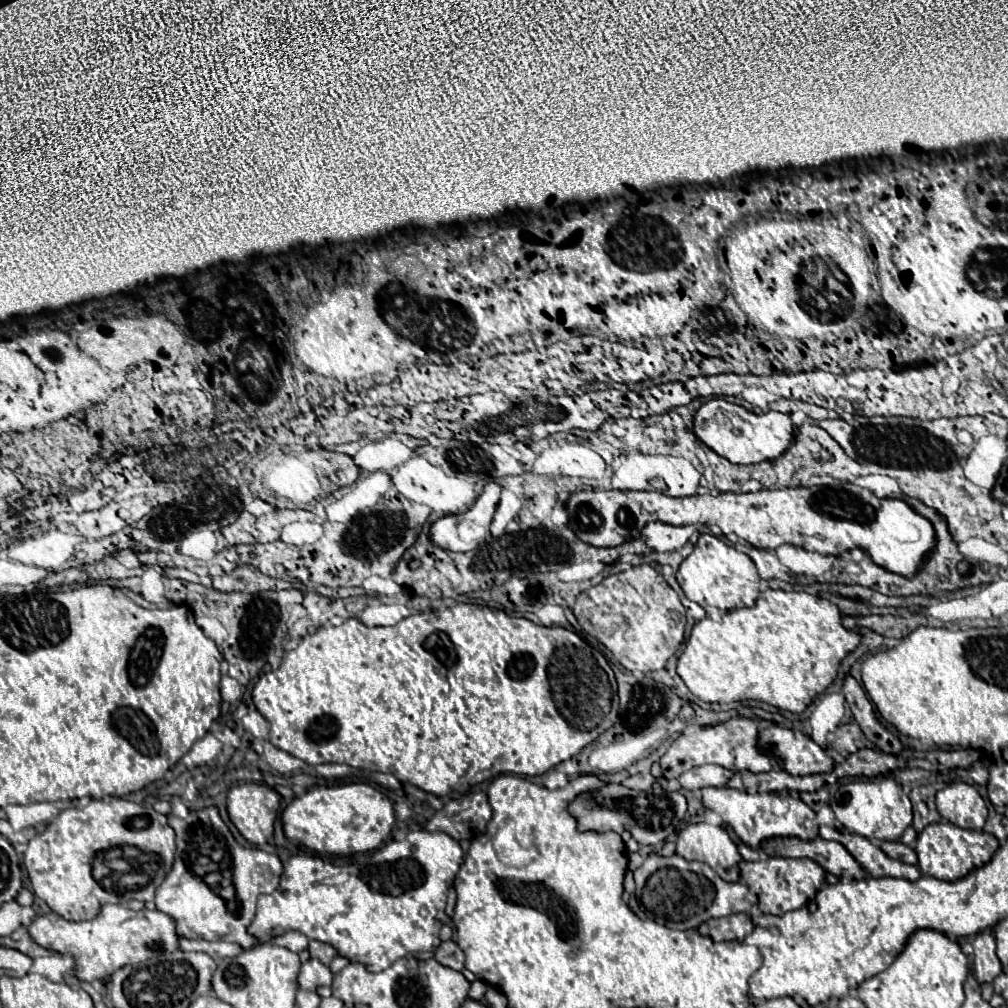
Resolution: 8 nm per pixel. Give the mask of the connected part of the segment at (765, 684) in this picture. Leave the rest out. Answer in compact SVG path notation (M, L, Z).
M768 589L750 609L728 611L718 623L708 617L698 621L678 657L676 671L692 695L708 703L764 701L790 713L802 713L816 695L826 691L838 673L840 661L854 651L858 643L860 635L842 627L840 611L830 601L804 591L786 593L782 589Z

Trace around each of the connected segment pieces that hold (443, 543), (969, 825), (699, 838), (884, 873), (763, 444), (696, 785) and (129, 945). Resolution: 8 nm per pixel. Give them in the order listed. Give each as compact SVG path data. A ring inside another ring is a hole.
M448 515L448 517L438 519L432 525L432 529L430 529L430 537L442 549L448 549L448 551L470 551L470 547L464 541L460 541L460 537L458 537L456 515Z
M952 783L938 791L936 807L946 821L962 829L982 829L988 815L984 799L968 783Z
M708 823L686 825L676 839L676 855L710 865L724 881L740 881L740 853L722 827Z
M820 827L820 837L842 843L848 853L860 863L860 867L864 867L864 871L872 877L902 877L908 881L916 881L920 877L920 871L914 865L890 859L880 847L872 845L866 837L840 833L834 827Z
M744 411L744 415L744 423L740 423L738 429L754 439L754 447L764 455L764 459L772 461L784 455L794 443L794 423L790 415L778 411L770 411L764 415L752 415L752 411Z
M700 765L682 773L678 781L684 789L694 791L694 789L704 789L704 787L724 787L732 775L734 775L732 771L720 765Z
M106 903L96 919L86 921L50 921L46 915L36 915L28 925L28 935L34 943L54 953L74 957L74 971L80 981L102 981L112 971L124 965L136 965L140 961L158 957L160 953L172 953L178 949L178 935L174 931L174 919L160 911L132 911L122 905Z

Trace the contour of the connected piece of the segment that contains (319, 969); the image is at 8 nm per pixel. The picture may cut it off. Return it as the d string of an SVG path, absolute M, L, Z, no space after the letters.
M310 959L302 965L300 975L298 975L298 985L300 989L314 991L320 985L330 985L332 983L332 973L326 965L322 965L318 959Z

